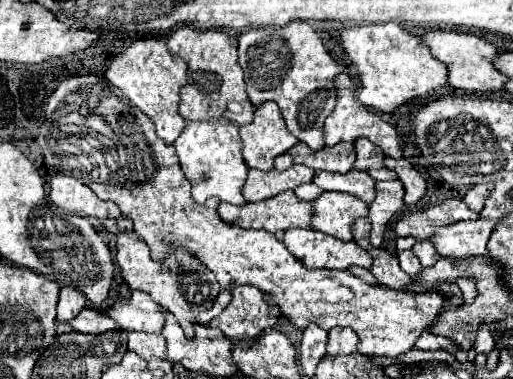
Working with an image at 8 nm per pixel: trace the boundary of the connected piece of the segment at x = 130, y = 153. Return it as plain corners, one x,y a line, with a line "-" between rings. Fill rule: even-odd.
73,75
59,83
51,93
45,107
45,121
39,127
37,143
43,149
45,163
59,169
65,175
81,179
99,199
115,201
123,215
131,217
135,233
145,241
151,253
169,253
169,245
179,245
191,251
201,259
219,279
223,289
231,285
255,285
263,293
271,295
271,305
279,305
281,313
289,317
293,325
305,329
309,321
317,323
321,329
333,327
351,327
361,343
357,349
363,355
385,355
399,357
413,349
417,337
435,321
441,311
445,297
437,291
427,293
409,293
393,291
383,287
371,287
365,281
353,277
349,271
329,271
329,269
307,269
299,259
295,259
275,235
269,235
261,229
241,229
229,223
223,223
217,215
217,197
209,197
199,205
191,197
191,183
183,175
179,159
173,145
165,145
153,131
153,121
145,117
137,107
127,107
123,99
113,97
113,89
103,87
103,75
-
73,113
83,119
73,119

